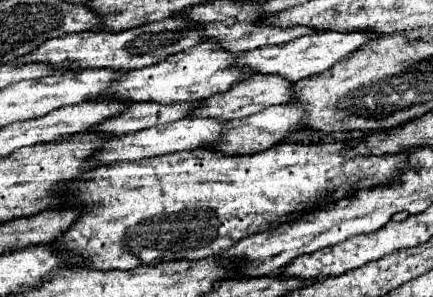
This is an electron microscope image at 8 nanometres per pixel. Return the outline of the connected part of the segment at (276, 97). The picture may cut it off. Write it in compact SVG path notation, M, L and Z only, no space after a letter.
M255 74L253 78L247 78L245 82L237 82L233 90L227 90L225 94L215 94L213 98L203 100L205 106L197 110L195 116L201 118L221 118L221 120L235 120L235 118L245 118L249 114L257 114L269 106L275 104L285 104L293 100L293 82L281 78L281 76L265 76L265 74Z

